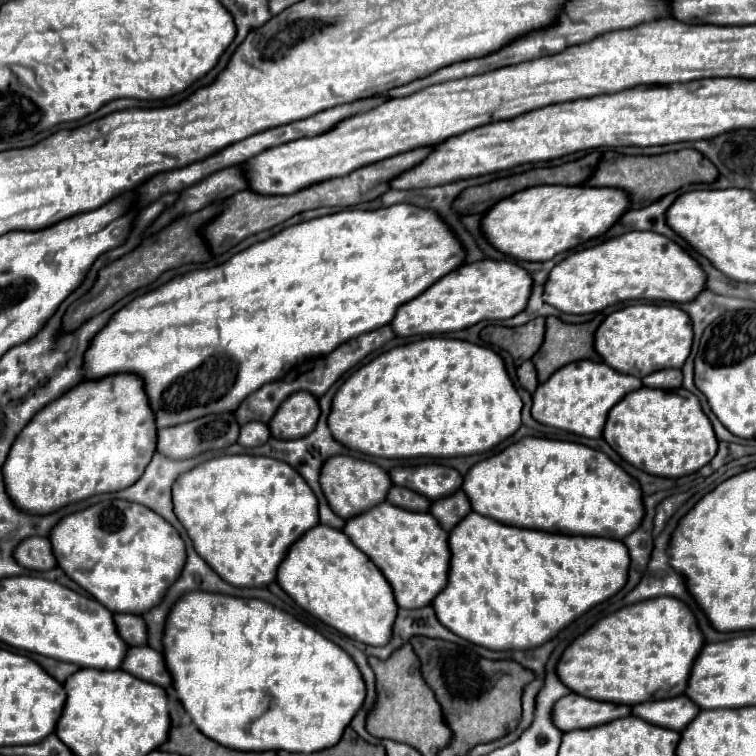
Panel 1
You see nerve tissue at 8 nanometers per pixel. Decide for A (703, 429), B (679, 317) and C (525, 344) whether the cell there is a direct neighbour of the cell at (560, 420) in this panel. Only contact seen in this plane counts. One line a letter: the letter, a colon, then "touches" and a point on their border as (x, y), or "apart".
A: touches (616, 404)
B: touches (621, 372)
C: apart

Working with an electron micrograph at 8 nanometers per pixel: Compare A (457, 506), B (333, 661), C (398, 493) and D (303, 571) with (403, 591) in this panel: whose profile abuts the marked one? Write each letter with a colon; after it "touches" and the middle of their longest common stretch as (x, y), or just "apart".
A: touches (438, 522)
B: apart
C: touches (405, 508)
D: touches (373, 564)

